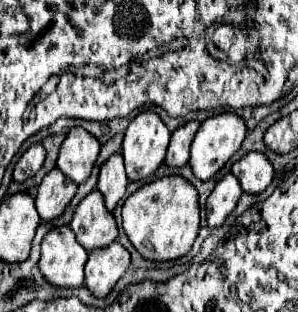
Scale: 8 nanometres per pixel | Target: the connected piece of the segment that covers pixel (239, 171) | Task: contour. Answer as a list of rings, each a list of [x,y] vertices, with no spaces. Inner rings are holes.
[[[248,153],[232,165],[234,177],[240,181],[244,193],[262,193],[274,177],[274,169],[264,153]]]

